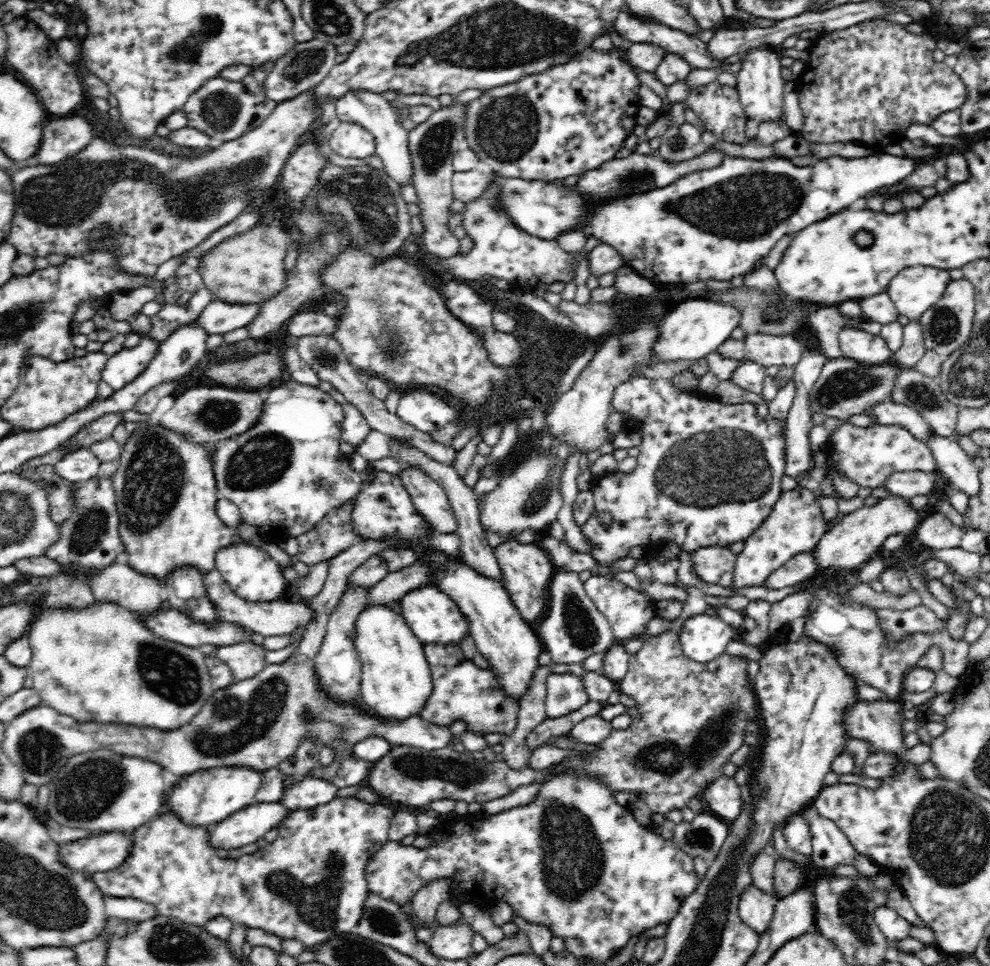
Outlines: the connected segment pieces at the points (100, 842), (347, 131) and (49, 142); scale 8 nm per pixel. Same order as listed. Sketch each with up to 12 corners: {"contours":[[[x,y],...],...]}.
{"contours":[[[132,832],[59,844],[58,861],[108,872],[130,856]],[[341,121],[330,148],[344,158],[375,154],[374,135],[358,123]],[[69,114],[44,127],[34,161],[62,163],[90,144],[92,125]]]}

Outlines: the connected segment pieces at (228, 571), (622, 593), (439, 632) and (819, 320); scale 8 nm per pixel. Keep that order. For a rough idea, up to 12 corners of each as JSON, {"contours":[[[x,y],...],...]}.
{"contours":[[[231,543],[215,569],[244,600],[291,596],[266,547]],[[593,574],[584,589],[616,640],[646,636],[651,596]],[[432,585],[399,603],[423,644],[460,643],[469,630],[450,595]],[[837,306],[808,315],[828,360],[843,355],[838,333],[851,324]]]}

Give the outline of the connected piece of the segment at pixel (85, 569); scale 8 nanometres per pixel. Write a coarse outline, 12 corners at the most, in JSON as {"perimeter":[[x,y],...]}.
{"perimeter":[[111,477],[76,484],[35,580],[50,608],[82,608],[90,582],[123,561]]}

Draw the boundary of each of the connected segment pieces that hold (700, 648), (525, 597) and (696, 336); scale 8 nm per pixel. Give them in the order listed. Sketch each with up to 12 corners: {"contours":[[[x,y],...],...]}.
{"contours":[[[707,613],[686,618],[683,654],[696,662],[722,655],[739,630]],[[538,543],[493,548],[503,585],[531,624],[548,608],[555,572]],[[673,304],[654,352],[662,362],[704,358],[740,326],[734,306]]]}

